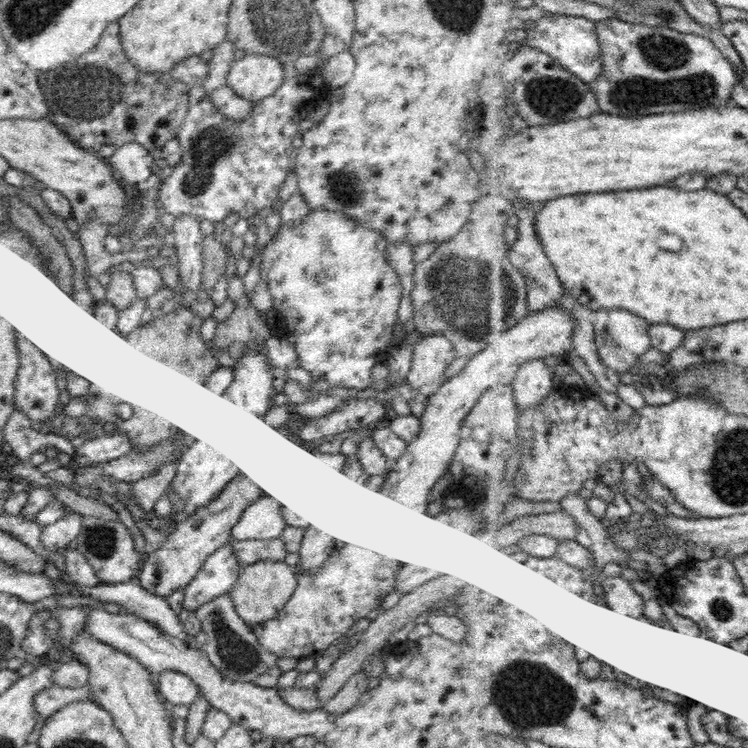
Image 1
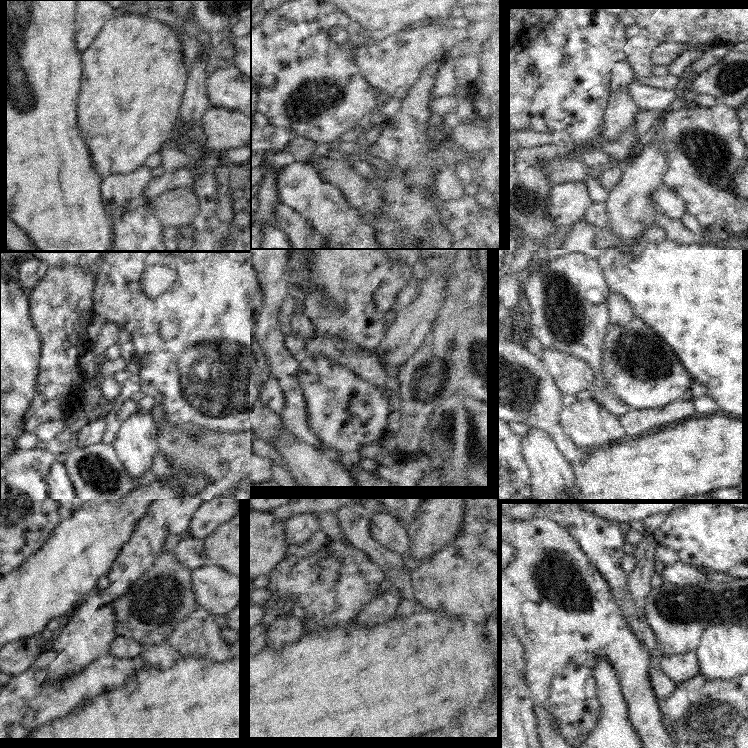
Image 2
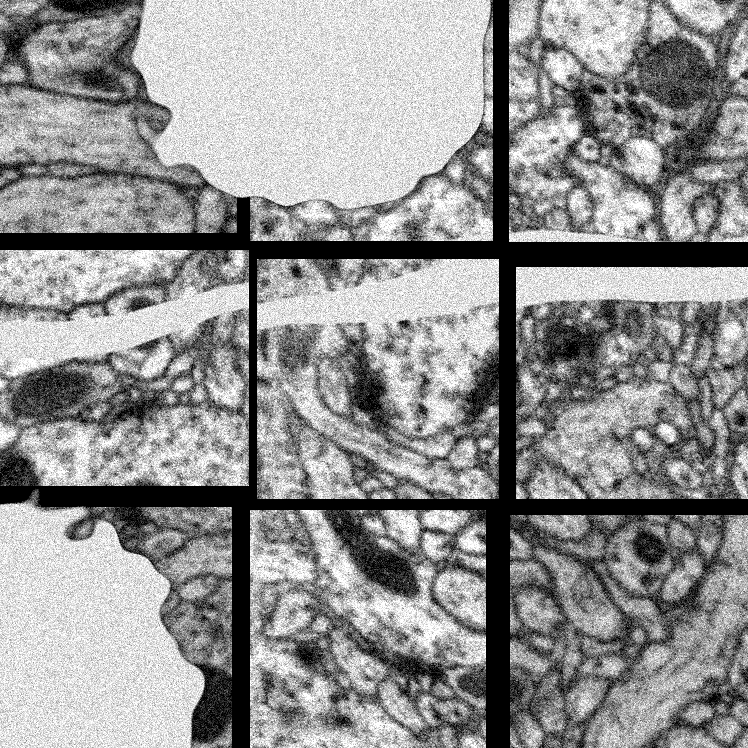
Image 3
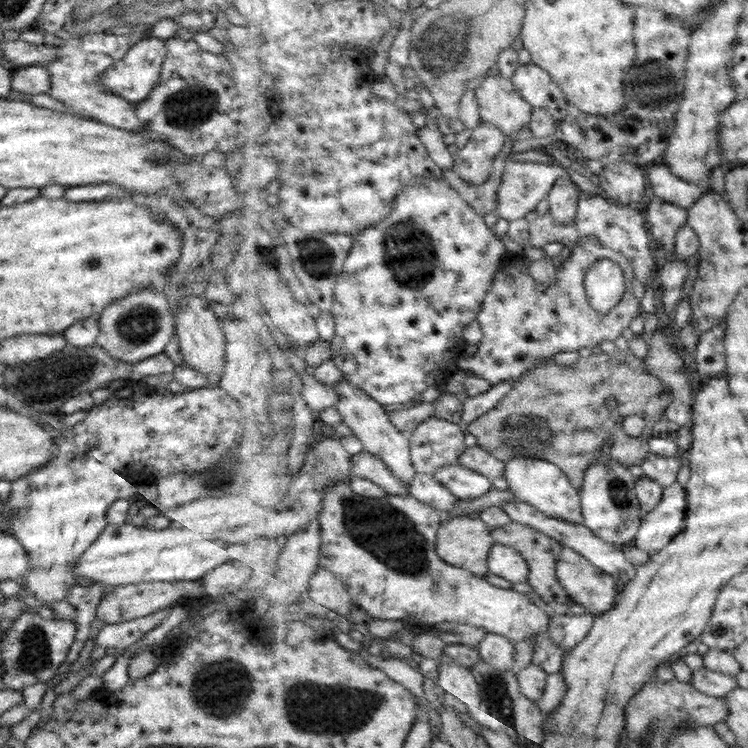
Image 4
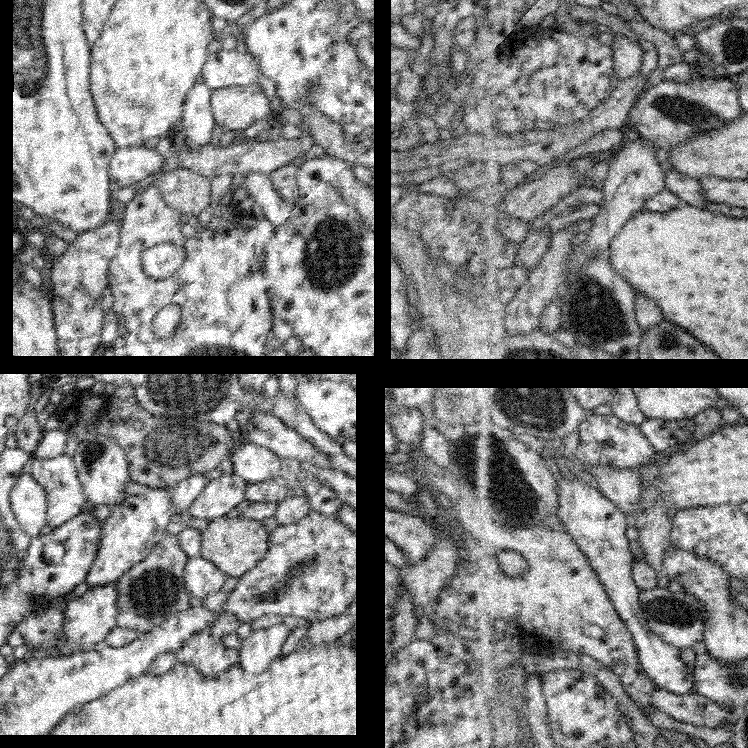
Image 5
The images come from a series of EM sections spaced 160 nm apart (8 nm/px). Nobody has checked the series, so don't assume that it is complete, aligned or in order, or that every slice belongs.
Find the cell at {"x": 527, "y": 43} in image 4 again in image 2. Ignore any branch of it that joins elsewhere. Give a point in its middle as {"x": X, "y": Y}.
{"x": 132, "y": 77}

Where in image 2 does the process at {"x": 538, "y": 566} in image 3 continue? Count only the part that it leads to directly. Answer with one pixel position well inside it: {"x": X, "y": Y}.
{"x": 163, "y": 594}

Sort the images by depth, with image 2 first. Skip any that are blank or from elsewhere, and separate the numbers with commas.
2, 5, 4, 3, 1

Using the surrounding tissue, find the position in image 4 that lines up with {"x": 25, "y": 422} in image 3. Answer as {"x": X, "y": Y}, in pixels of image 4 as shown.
{"x": 38, "y": 429}

